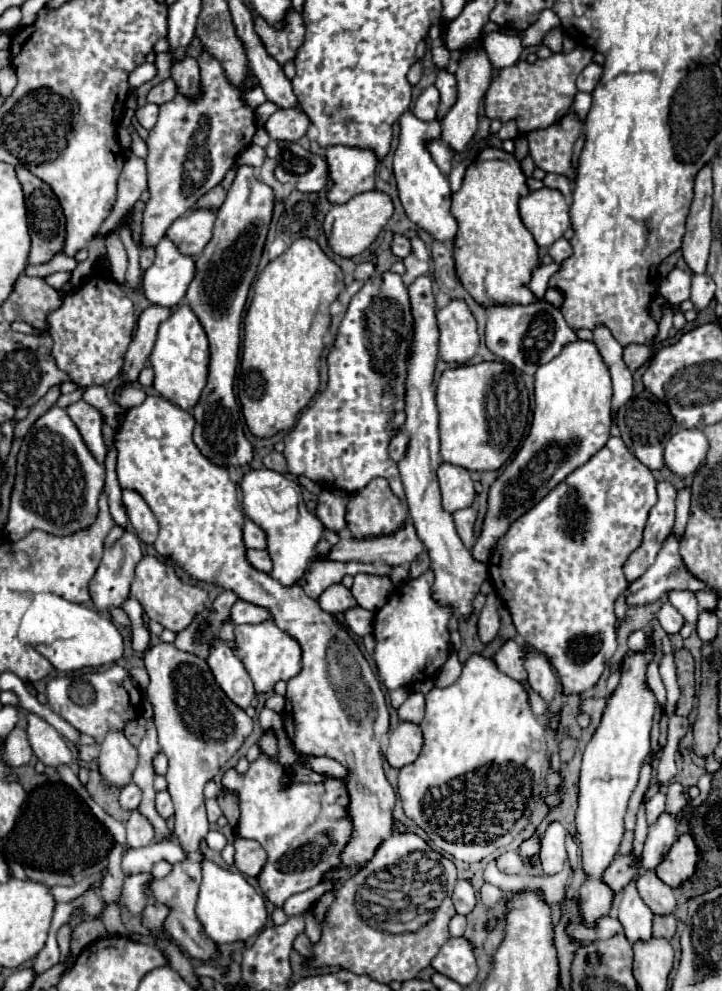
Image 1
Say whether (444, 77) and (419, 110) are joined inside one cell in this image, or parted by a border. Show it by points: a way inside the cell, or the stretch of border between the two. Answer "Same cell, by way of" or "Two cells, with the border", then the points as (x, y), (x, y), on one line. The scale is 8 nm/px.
Two cells, with the border (435, 84), (435, 87), (437, 87), (437, 89), (439, 90), (440, 95), (440, 103), (436, 118)

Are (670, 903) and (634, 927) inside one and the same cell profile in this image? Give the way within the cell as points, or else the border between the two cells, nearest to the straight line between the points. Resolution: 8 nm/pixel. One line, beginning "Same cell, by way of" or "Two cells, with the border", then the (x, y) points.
Two cells, with the border (635, 880), (639, 895), (641, 895), (643, 901), (645, 901), (645, 903), (651, 908), (651, 911), (653, 911), (654, 914)

